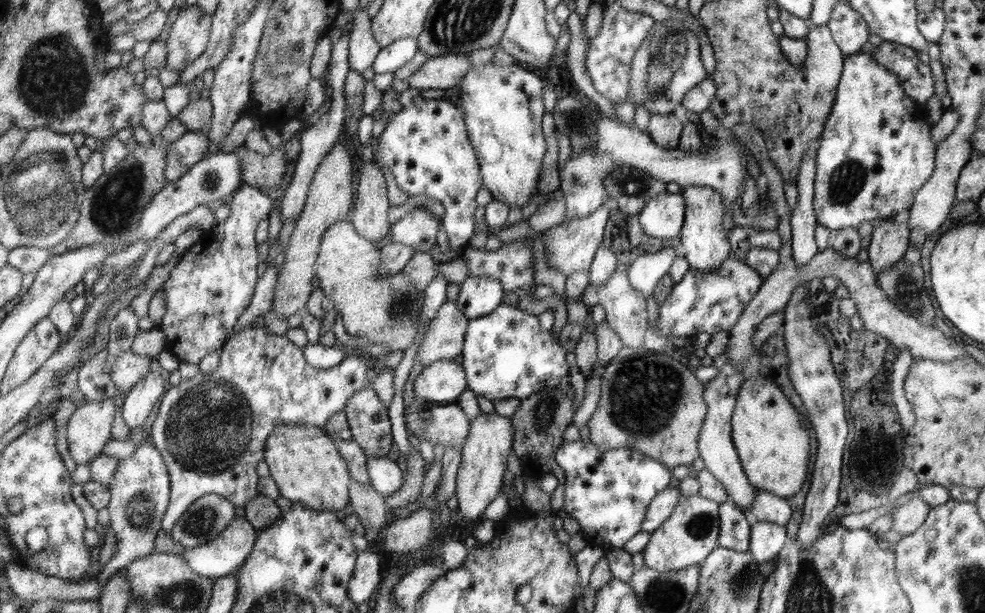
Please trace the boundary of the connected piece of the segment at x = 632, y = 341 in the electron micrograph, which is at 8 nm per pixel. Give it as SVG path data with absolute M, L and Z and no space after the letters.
M620 261L617 262L616 270L612 276L604 284L595 284L588 286L583 292L580 300L590 308L596 305L604 307L605 320L609 327L615 331L618 338L621 338L624 346L628 348L640 348L643 346L644 334L648 328L648 313L646 313L646 298L642 293L635 291L629 283L629 278L626 275L628 267Z

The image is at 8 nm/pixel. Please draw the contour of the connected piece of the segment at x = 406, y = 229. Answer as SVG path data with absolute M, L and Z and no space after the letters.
M420 208L412 209L393 224L390 238L415 251L430 253L437 244L438 221L441 221L440 218L434 214L430 215Z

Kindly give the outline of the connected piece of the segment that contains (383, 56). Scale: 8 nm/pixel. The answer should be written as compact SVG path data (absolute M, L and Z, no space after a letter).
M404 38L392 45L381 48L373 63L375 74L386 74L395 72L398 68L404 67L419 52L418 38Z

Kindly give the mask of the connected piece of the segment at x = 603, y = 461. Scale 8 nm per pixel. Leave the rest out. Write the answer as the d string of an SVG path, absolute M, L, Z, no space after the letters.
M580 438L558 447L556 464L564 470L564 506L580 524L588 545L623 548L641 531L652 501L666 491L672 474L661 461L626 447L603 450Z

